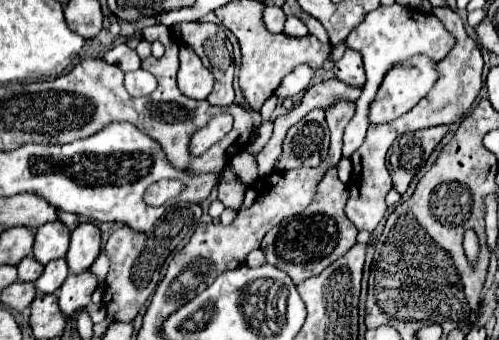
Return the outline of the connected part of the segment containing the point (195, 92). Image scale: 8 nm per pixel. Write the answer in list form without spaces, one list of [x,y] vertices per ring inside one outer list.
[[[181,48],[179,58],[181,58],[181,68],[177,78],[179,90],[193,100],[207,100],[215,82],[213,74],[203,66],[201,58],[189,48]]]

